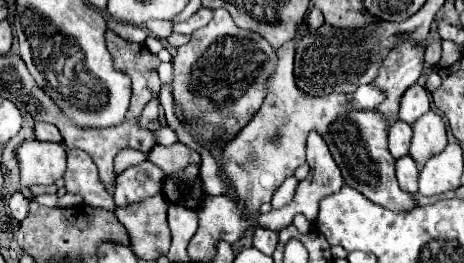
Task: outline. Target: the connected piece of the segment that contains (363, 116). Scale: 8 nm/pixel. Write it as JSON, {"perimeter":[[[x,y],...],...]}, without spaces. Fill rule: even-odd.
{"perimeter":[[[286,42],[276,50],[278,62],[276,62],[276,70],[270,74],[268,82],[266,82],[266,98],[262,108],[256,112],[256,116],[250,120],[250,124],[246,124],[240,134],[228,142],[228,146],[222,150],[222,172],[224,178],[232,184],[232,188],[236,190],[236,196],[240,200],[240,204],[244,206],[244,210],[248,212],[258,212],[258,208],[264,202],[272,200],[274,190],[284,182],[284,178],[292,176],[294,170],[304,164],[304,144],[306,144],[306,136],[310,130],[316,130],[328,144],[332,156],[336,158],[336,164],[342,170],[344,182],[352,188],[358,188],[358,192],[362,192],[368,200],[400,212],[400,210],[408,210],[414,208],[416,202],[412,200],[412,196],[404,190],[400,190],[396,174],[394,174],[394,158],[388,152],[388,124],[384,124],[384,120],[380,120],[378,112],[372,110],[360,110],[360,112],[352,112],[350,108],[344,108],[344,94],[326,94],[326,96],[308,96],[304,94],[296,80],[294,80],[294,42]],[[248,156],[256,156],[256,160],[252,164],[248,164]]]}

